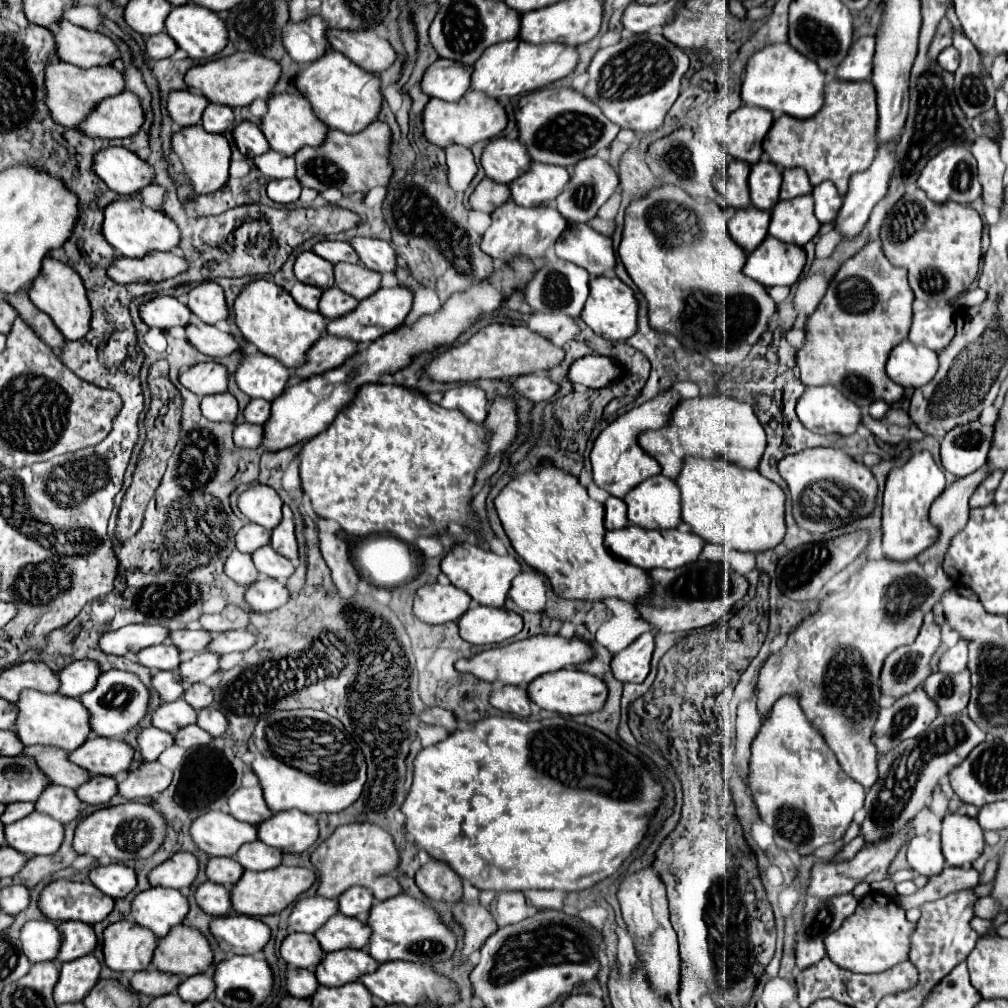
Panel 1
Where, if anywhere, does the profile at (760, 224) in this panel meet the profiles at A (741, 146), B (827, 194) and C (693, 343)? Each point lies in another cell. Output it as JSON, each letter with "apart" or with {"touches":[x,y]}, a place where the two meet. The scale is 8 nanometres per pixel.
{"A":"apart","B":"apart","C":{"touches":[735,241]}}

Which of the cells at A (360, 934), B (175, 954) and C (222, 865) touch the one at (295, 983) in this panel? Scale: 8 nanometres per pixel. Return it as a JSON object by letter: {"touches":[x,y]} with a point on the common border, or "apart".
{"A":"apart","B":"apart","C":"apart"}

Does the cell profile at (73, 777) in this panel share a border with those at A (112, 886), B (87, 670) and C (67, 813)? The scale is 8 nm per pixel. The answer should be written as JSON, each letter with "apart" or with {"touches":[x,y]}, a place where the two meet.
{"A":"apart","B":"apart","C":{"touches":[62,785]}}

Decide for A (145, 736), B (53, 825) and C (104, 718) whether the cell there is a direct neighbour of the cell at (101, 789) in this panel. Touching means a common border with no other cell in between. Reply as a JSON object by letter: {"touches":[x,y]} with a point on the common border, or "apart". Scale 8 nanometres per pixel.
{"A":"apart","B":"apart","C":"apart"}

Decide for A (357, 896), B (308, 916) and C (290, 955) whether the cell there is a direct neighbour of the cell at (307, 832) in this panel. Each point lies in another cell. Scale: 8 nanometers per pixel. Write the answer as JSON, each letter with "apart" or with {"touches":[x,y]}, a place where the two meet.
{"A":"apart","B":"apart","C":"apart"}

